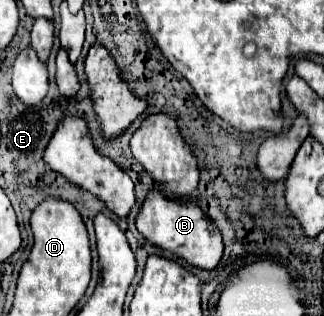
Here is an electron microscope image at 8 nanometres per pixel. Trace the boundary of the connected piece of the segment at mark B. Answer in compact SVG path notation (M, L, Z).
M152 191L148 193L136 217L136 227L152 245L178 255L188 265L194 265L202 271L216 269L218 261L222 259L222 249L224 249L222 235L216 229L216 225L196 205L182 205L182 203L166 199L158 191Z

